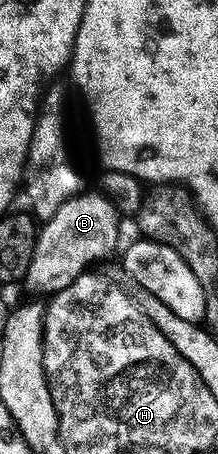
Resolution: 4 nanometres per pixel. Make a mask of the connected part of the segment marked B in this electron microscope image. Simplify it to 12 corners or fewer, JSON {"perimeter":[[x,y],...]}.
{"perimeter":[[89,189],[36,232],[23,280],[57,294],[114,253],[121,214]]}

